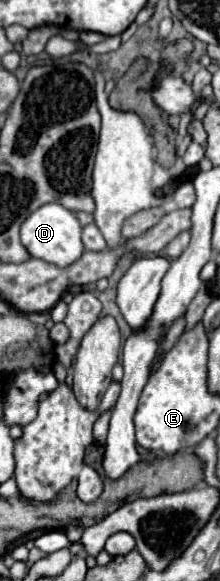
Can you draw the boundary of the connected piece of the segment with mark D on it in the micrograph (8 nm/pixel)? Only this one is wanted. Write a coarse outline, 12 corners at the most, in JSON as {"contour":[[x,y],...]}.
{"contour":[[51,202],[21,226],[33,258],[67,268],[81,258],[75,212]]}

